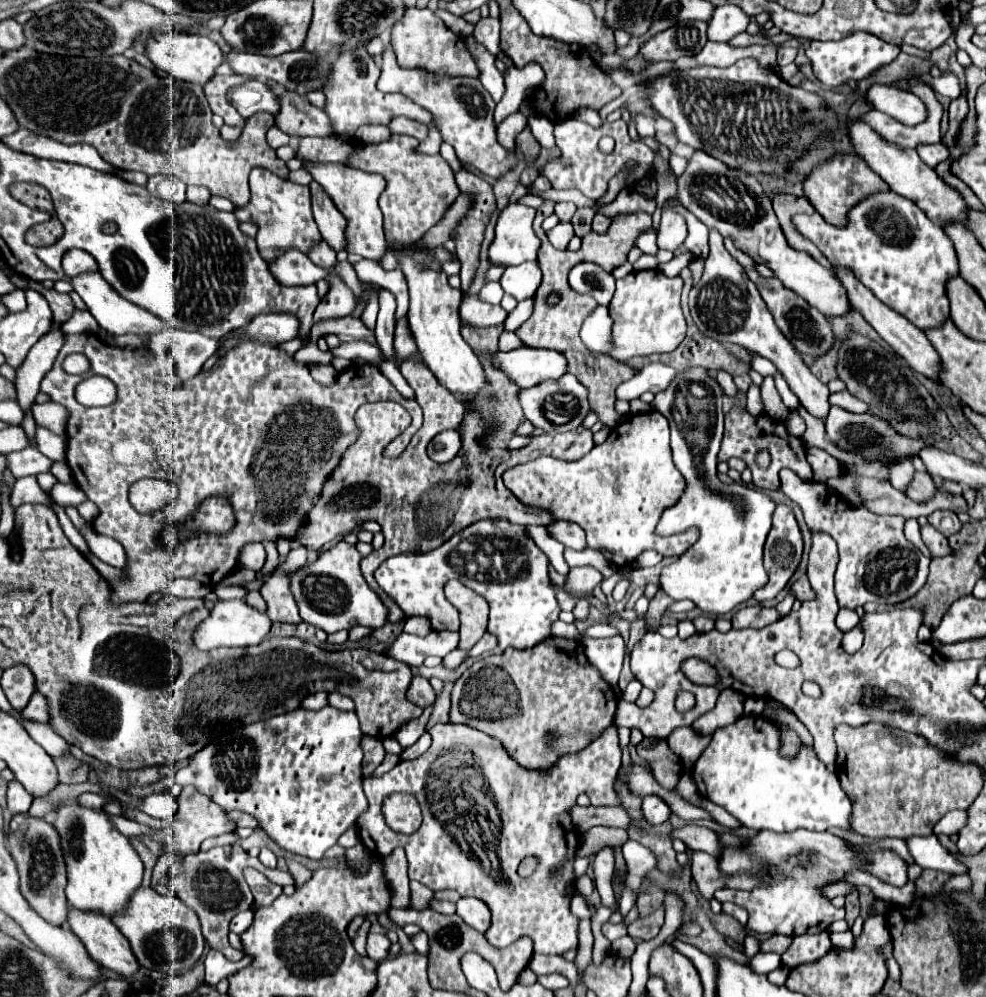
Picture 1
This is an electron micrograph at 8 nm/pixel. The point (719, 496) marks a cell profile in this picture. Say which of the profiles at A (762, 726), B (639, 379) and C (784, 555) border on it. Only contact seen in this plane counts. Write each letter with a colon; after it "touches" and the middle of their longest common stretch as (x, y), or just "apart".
A: apart
B: touches (668, 384)
C: touches (762, 586)

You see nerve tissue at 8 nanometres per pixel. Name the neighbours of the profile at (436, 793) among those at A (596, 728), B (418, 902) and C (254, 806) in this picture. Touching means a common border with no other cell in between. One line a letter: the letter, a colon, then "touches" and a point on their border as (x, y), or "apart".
A: touches (515, 760)
B: touches (423, 884)
C: touches (365, 798)

